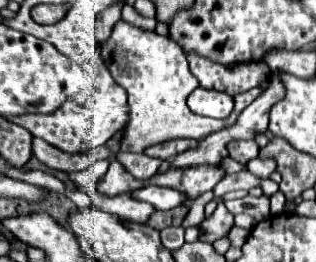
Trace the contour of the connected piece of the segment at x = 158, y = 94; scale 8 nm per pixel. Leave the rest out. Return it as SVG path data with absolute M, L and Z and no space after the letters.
M120 21L116 23L112 37L102 43L102 53L108 59L108 67L116 83L128 91L130 123L120 143L122 153L140 153L150 145L180 137L200 141L206 135L234 123L236 113L232 113L230 119L208 119L188 109L187 97L198 87L198 81L194 75L188 75L190 69L184 51L174 39L142 31L126 21Z

